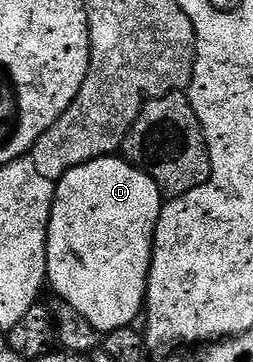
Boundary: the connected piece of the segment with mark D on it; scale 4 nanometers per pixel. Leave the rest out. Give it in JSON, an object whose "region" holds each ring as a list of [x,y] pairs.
{"region":[[[118,154],[101,156],[77,169],[69,169],[55,183],[55,199],[47,226],[47,281],[66,306],[85,317],[95,331],[104,335],[113,329],[132,326],[146,302],[152,242],[165,196],[157,181],[140,167],[134,167]]]}

